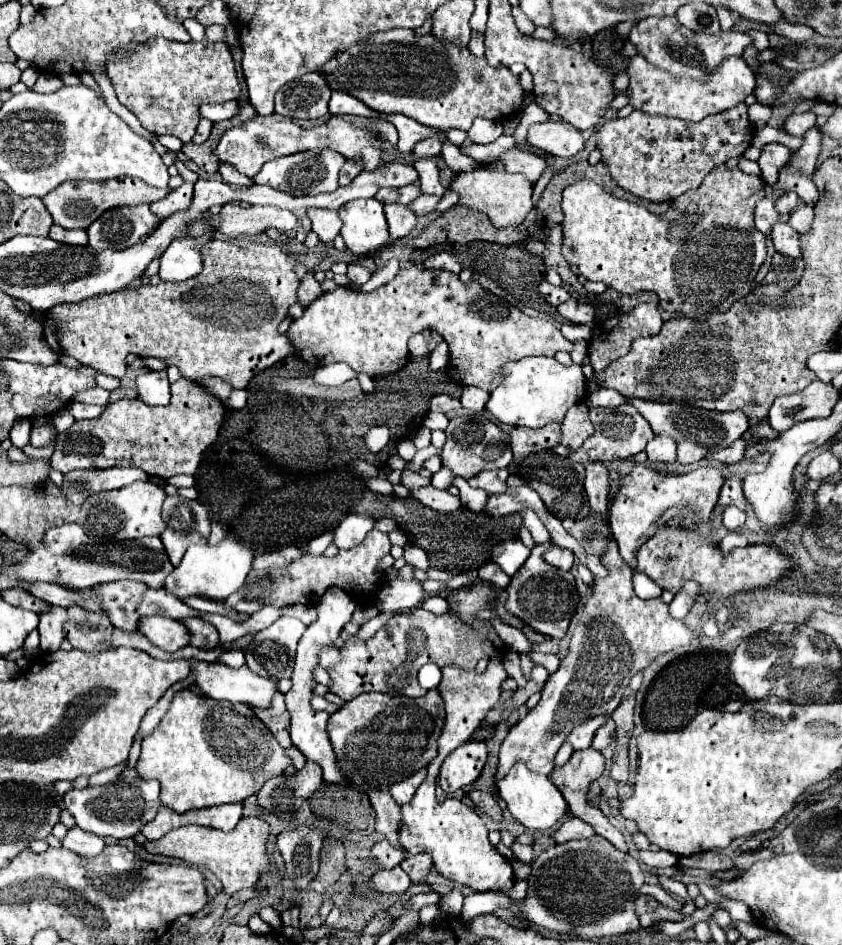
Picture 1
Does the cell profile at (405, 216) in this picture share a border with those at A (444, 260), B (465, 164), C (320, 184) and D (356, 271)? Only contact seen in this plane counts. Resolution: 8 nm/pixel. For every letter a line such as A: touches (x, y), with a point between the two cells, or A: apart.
A: apart
B: apart
C: apart
D: apart

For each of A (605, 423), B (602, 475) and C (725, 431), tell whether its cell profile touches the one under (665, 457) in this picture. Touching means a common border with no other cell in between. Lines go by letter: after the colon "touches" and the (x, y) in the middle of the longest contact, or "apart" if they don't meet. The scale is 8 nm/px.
A: touches (648, 442)
B: apart
C: touches (672, 439)

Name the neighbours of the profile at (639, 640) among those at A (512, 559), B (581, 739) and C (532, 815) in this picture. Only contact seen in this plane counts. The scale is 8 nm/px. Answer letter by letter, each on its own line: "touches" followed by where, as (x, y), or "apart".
A: apart
B: touches (585, 721)
C: touches (526, 767)

